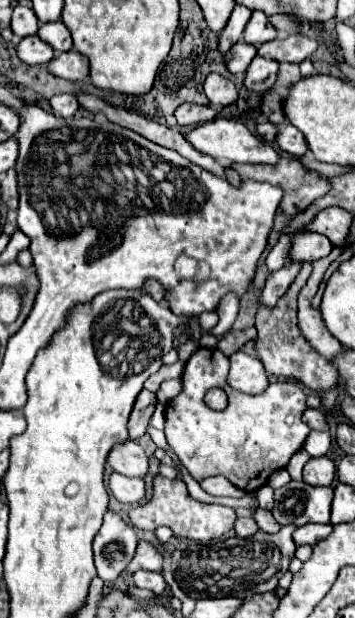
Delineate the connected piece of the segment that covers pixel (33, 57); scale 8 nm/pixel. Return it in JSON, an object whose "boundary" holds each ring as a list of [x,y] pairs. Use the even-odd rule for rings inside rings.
{"boundary":[[[38,35],[20,39],[16,51],[18,57],[28,65],[46,65],[54,57],[54,49],[50,49],[50,45],[46,45]]]}

